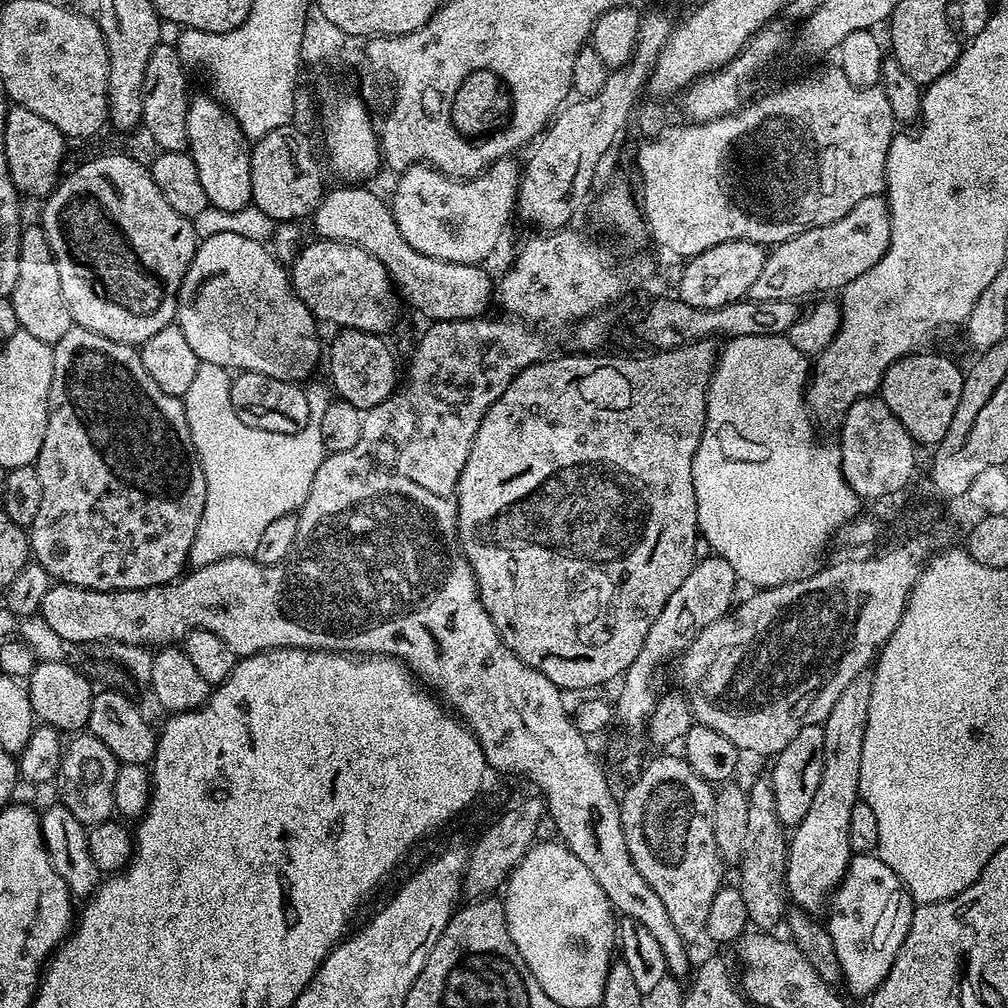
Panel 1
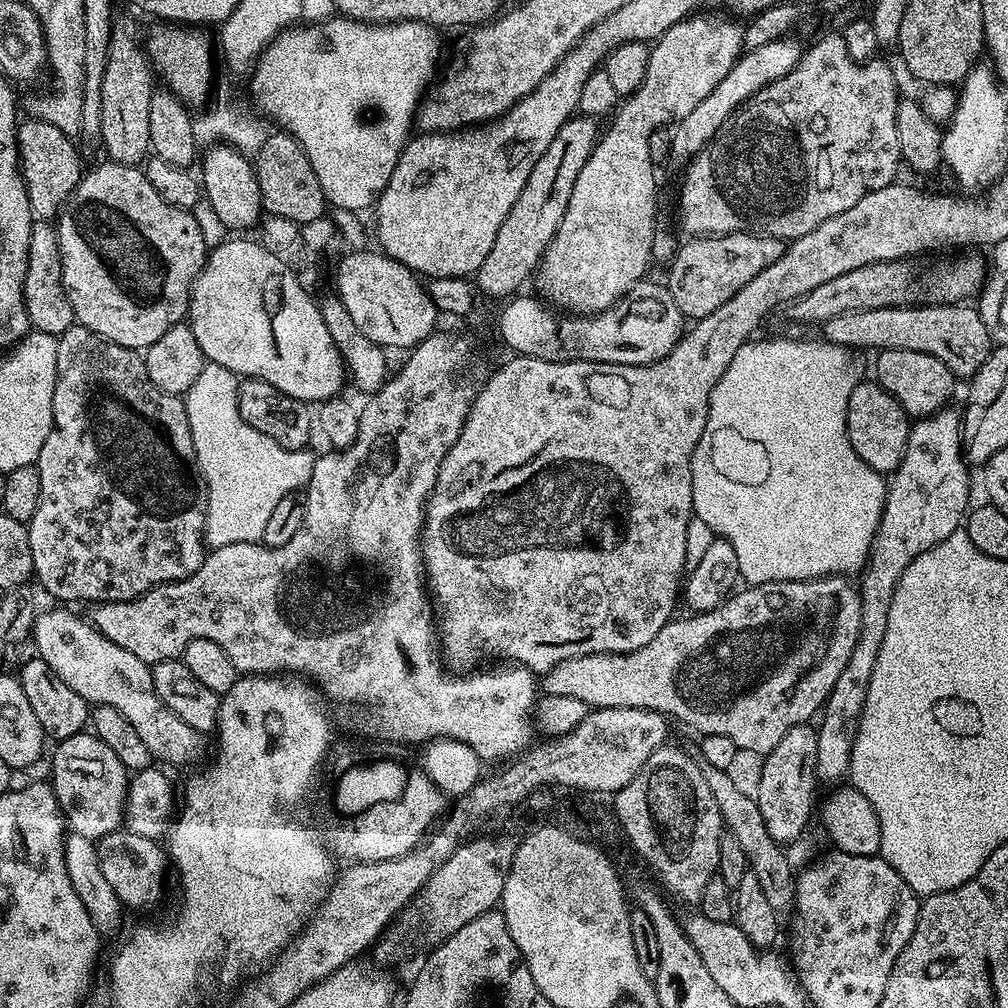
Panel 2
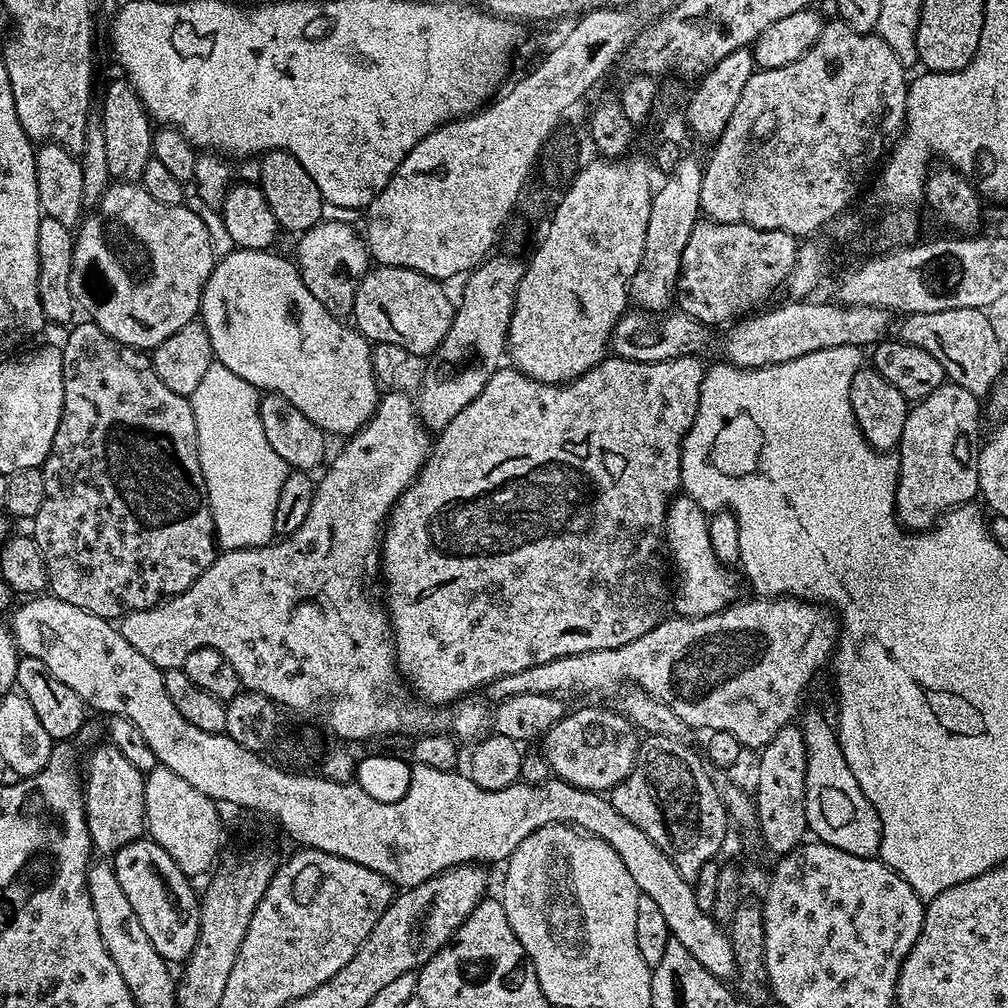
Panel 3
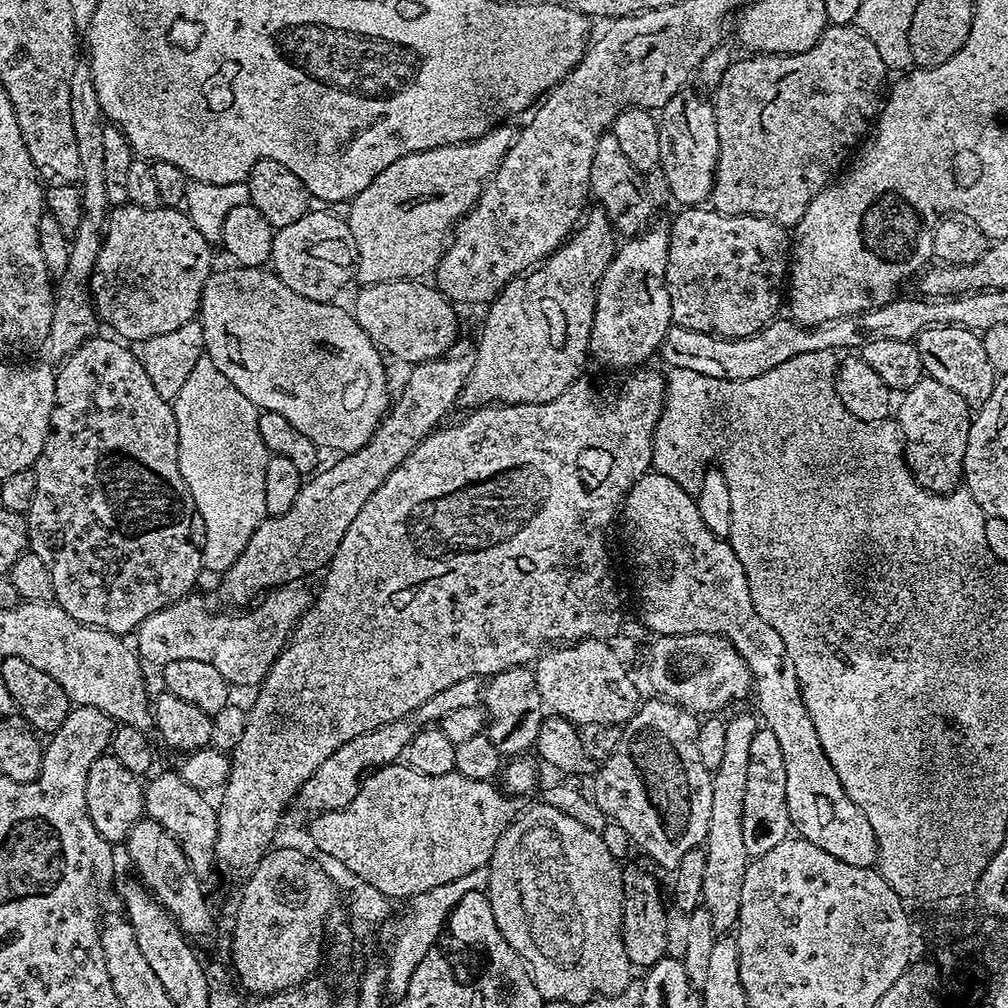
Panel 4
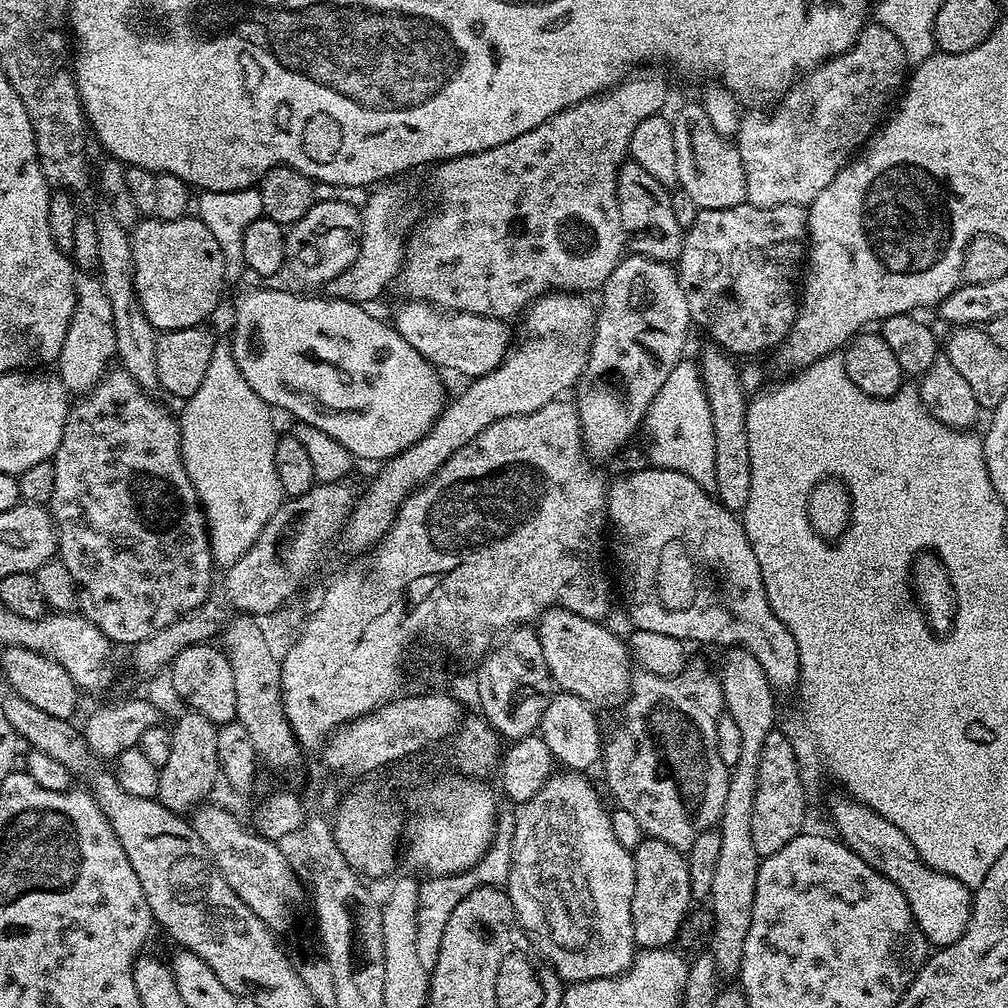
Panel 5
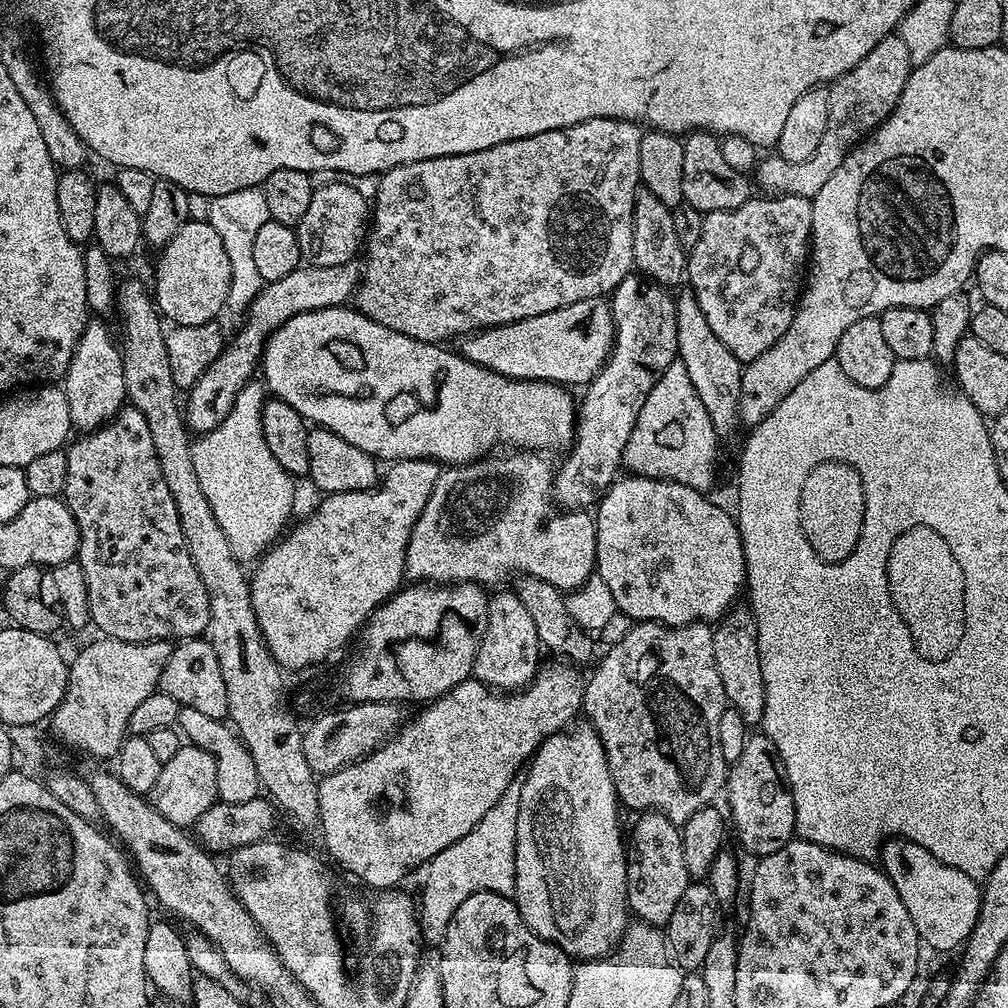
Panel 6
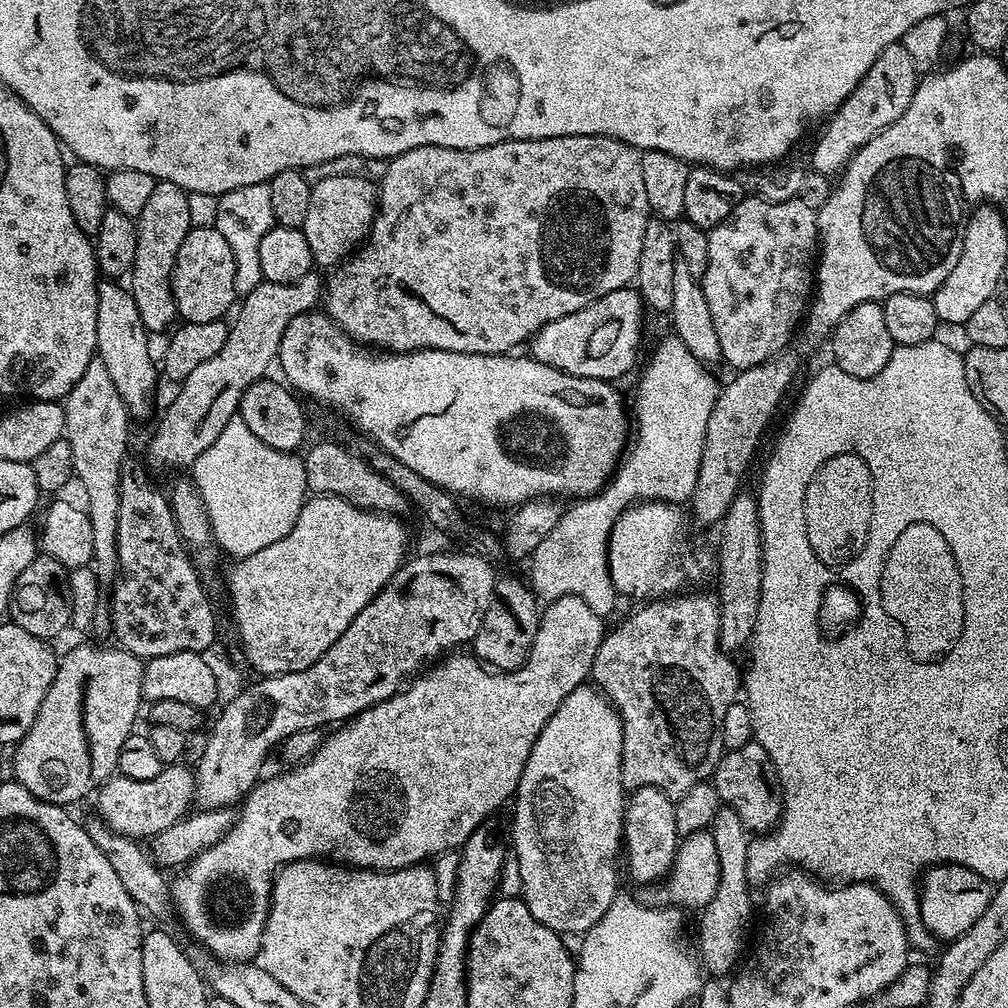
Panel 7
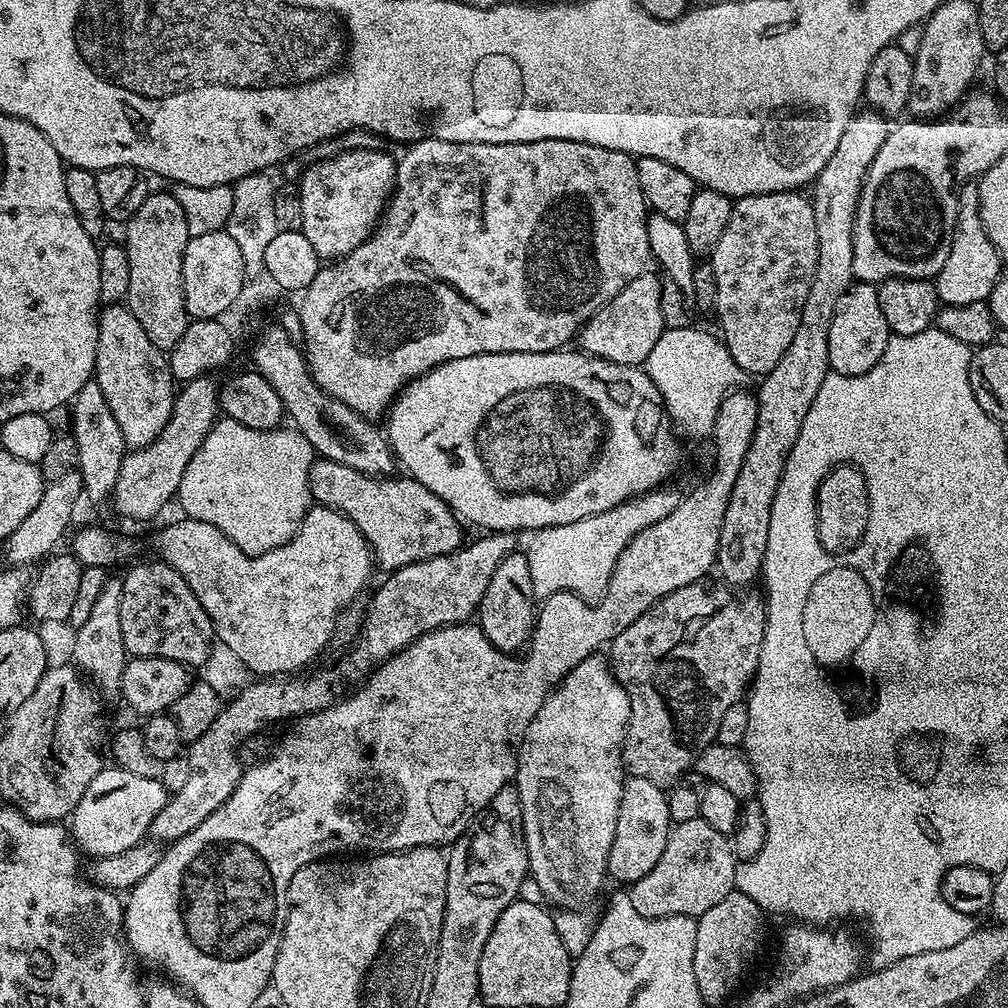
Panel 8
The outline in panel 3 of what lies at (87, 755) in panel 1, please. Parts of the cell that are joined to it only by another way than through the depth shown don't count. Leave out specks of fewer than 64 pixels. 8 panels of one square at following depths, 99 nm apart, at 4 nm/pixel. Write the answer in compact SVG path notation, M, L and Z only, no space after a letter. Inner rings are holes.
M104 742L101 743L101 748L96 748L92 753L88 756L88 761L83 761L82 764L82 791L84 793L84 817L86 818L86 822L88 823L88 833L90 834L90 838L92 839L93 849L97 853L100 854L111 854L113 852L117 852L119 848L122 846L126 846L130 842L134 842L135 840L141 839L145 835L146 829L144 826L144 777L145 773L139 772L138 770L134 770L134 765L129 762L128 759L125 758L119 752L119 750L114 750L114 746L110 743Z

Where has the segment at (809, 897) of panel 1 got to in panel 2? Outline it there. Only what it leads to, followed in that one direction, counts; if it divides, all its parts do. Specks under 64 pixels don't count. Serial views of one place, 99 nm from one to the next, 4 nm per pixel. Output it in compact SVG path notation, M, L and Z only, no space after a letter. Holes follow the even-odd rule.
M952 406L919 417L909 427L902 462L898 462L886 480L884 512L868 551L868 563L862 569L864 581L858 584L862 610L858 640L854 650L850 650L850 658L846 658L846 666L842 666L842 674L838 674L838 682L834 682L834 690L830 690L819 713L820 724L815 725L818 742L816 779L821 785L836 786L843 781L840 779L848 776L856 727L864 709L870 674L874 672L874 662L878 660L878 650L882 648L888 607L896 584L906 566L918 554L938 546L938 542L950 538L950 534L961 527L962 517L969 507L968 468L964 462L966 456L962 451L962 440L960 444L960 416Z

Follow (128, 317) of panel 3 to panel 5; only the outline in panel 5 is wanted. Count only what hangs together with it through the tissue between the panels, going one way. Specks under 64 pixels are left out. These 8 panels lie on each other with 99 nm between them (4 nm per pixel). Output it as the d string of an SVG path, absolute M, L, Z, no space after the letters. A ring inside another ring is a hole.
M144 218L131 229L130 239L134 254L134 286L146 318L160 332L195 328L205 323L204 319L220 304L220 291L226 285L226 269L222 258L222 246L214 234L199 218L162 220Z

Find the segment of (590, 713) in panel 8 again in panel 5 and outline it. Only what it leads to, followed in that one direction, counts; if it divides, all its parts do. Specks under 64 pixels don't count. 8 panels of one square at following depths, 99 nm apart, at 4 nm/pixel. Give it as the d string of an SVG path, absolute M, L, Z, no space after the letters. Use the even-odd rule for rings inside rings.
M575 770L558 772L549 776L532 798L519 805L506 891L528 941L561 981L573 985L583 980L619 976L632 965L632 957L638 951L630 918L634 866L632 852L620 845L612 820L587 780L589 777Z

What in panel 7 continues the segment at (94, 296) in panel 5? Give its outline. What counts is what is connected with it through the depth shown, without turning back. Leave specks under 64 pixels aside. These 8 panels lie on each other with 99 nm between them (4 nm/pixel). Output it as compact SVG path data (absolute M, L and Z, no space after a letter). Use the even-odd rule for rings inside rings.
M94 358L90 366L82 373L82 378L74 382L74 390L64 397L64 431L66 439L70 442L70 454L74 454L74 476L84 487L84 492L88 495L86 511L88 513L88 525L92 528L92 559L90 566L98 578L101 586L111 586L116 582L116 576L120 573L120 563L118 562L118 510L120 509L120 477L122 475L122 465L125 463L124 454L128 448L128 423L130 417L128 408L122 402L118 390L114 387L114 382L110 379L110 370L100 359Z

